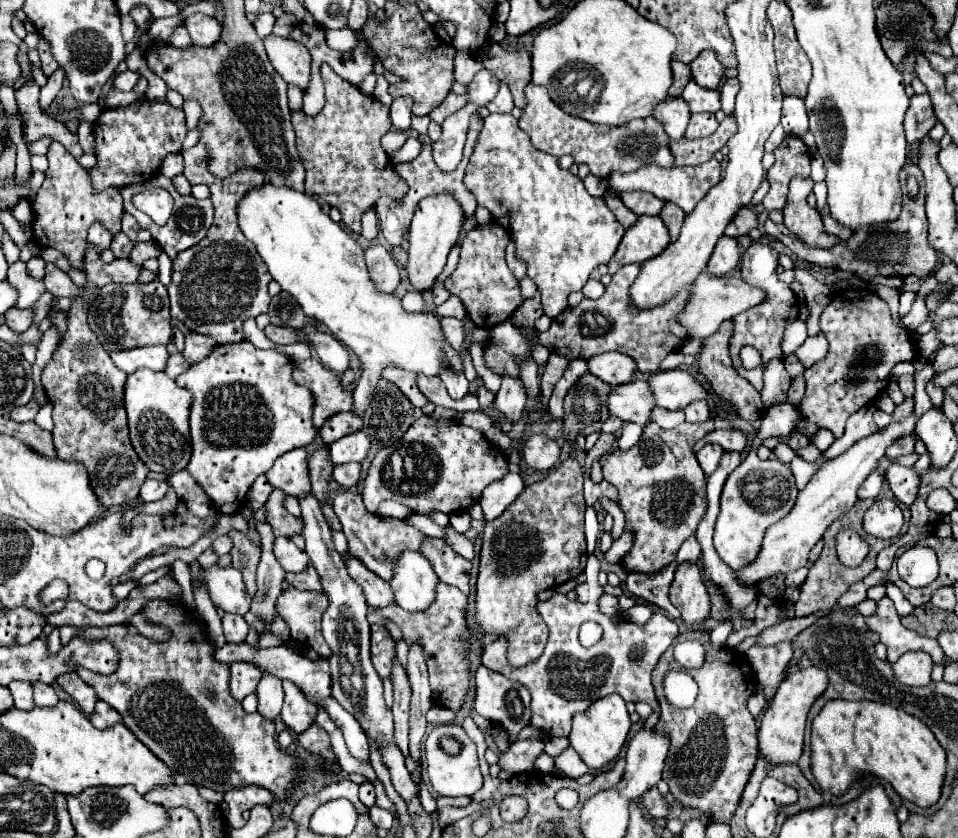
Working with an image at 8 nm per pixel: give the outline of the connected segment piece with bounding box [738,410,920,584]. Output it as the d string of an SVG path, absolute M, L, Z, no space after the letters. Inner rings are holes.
M912 410L900 422L890 422L886 428L876 430L874 434L858 440L844 454L824 462L820 466L820 470L812 476L808 486L798 494L796 504L790 510L790 514L786 518L782 518L780 522L772 524L766 530L760 556L748 568L738 570L740 576L744 576L744 582L746 584L756 584L756 582L760 582L760 580L764 580L764 578L768 578L772 574L778 574L778 572L786 574L790 570L802 568L806 564L806 560L808 560L810 548L822 538L826 528L858 502L858 488L870 476L870 472L876 470L880 458L884 458L884 454L886 454L886 448L892 442L896 442L898 438L906 438L906 436L916 434L918 418L920 416Z

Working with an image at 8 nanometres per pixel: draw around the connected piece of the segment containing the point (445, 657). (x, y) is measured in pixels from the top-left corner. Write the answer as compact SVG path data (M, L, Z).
M438 582L436 586L436 600L422 612L406 612L400 606L392 604L388 608L382 608L378 612L368 612L368 622L370 624L384 624L384 618L390 618L398 624L398 628L404 634L404 640L408 644L420 640L424 644L426 652L426 664L428 664L428 674L432 680L432 690L434 690L434 702L460 710L464 696L468 692L470 680L468 680L468 656L466 656L466 640L468 632L464 626L464 608L466 608L466 594L460 592L456 586Z

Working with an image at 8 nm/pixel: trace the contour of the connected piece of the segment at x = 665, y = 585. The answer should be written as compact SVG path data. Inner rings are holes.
M672 562L670 568L664 568L664 572L660 572L660 576L628 576L626 586L632 594L666 610L670 618L680 618L678 608L674 608L668 598L670 584L674 580L674 570L676 570L676 564Z

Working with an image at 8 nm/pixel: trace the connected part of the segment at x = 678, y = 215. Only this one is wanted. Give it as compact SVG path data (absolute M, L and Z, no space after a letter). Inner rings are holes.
M664 202L664 208L660 212L660 218L662 218L662 222L666 224L666 228L670 232L670 240L676 240L676 236L680 234L680 224L682 224L684 216L686 214L680 208L676 208L676 204Z

